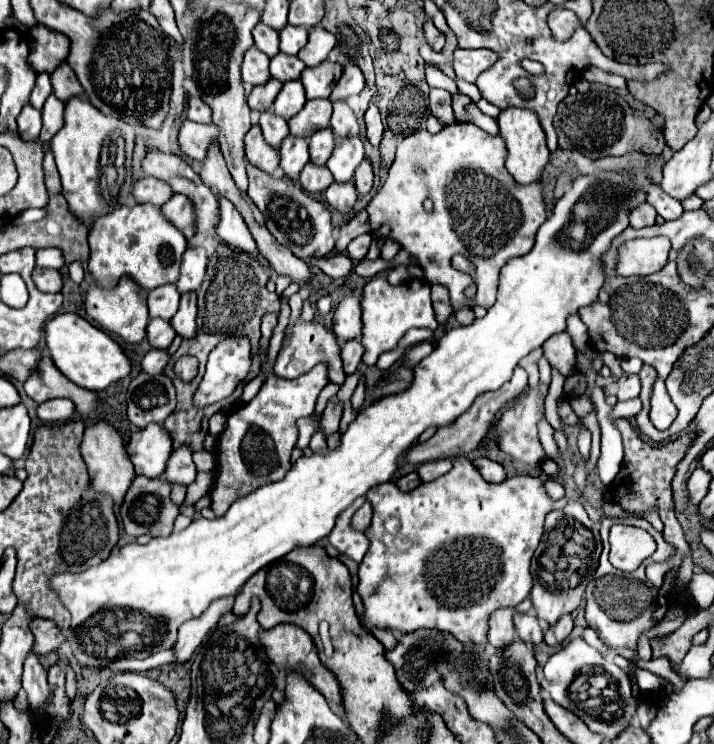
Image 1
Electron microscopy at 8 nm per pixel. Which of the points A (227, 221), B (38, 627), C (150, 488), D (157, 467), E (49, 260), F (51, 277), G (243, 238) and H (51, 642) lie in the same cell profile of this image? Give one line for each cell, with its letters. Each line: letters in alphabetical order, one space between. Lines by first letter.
A G
B H
C
D
E
F

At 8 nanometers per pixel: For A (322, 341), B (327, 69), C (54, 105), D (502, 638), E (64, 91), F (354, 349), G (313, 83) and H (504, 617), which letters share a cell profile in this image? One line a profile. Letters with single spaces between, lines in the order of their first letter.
A
B G
C
D H
E
F

